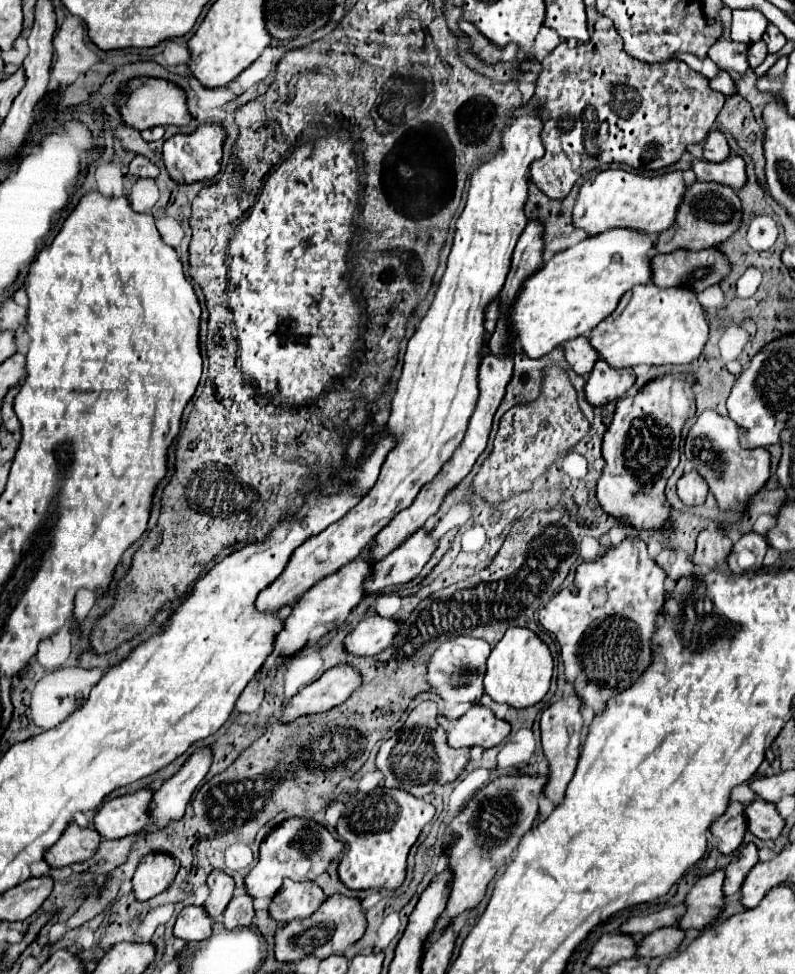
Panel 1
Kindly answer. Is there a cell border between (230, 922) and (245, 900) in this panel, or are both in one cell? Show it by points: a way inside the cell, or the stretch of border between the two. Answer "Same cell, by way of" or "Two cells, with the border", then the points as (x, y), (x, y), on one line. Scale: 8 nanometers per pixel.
Same cell, by way of (234, 906)

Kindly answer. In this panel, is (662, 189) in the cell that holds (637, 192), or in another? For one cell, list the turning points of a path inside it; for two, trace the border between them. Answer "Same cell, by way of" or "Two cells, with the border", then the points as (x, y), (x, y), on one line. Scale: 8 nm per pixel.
Same cell, by way of (650, 190)

